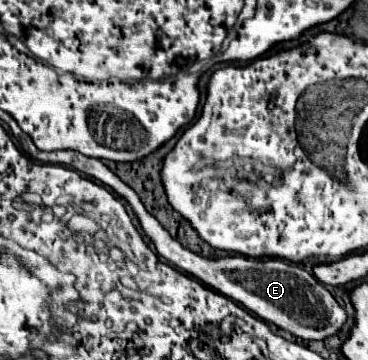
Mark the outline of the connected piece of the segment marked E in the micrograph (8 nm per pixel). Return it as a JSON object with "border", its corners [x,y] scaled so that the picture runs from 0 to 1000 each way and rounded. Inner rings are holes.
{"border":[[[57,361],[57,372],[79,394],[79,433],[84,439],[95,439],[106,450],[128,450],[128,456],[193,461],[198,472],[209,472],[209,478],[220,478],[242,494],[274,500],[285,517],[313,528],[329,550],[345,556],[351,572],[361,572],[356,583],[367,589],[389,644],[399,650],[399,661],[421,678],[421,694],[432,700],[432,711],[443,711],[476,744],[530,767],[541,783],[552,783],[563,794],[584,794],[584,806],[595,806],[617,828],[639,833],[644,844],[655,844],[677,867],[698,872],[709,889],[736,894],[753,911],[764,911],[764,917],[774,917],[774,922],[785,922],[807,939],[823,939],[823,944],[883,944],[883,939],[916,933],[927,922],[927,911],[938,906],[943,867],[916,844],[905,817],[851,761],[840,761],[829,744],[818,744],[807,733],[785,733],[774,722],[677,722],[666,711],[622,711],[622,717],[568,722],[568,717],[535,711],[519,694],[497,689],[476,661],[465,661],[459,644],[427,617],[427,606],[410,600],[394,583],[389,561],[361,533],[361,522],[351,522],[323,489],[313,489],[274,444],[226,433],[220,422],[204,422],[204,417],[117,422],[95,406],[95,394],[79,383],[79,372],[68,372],[63,361]]]}

